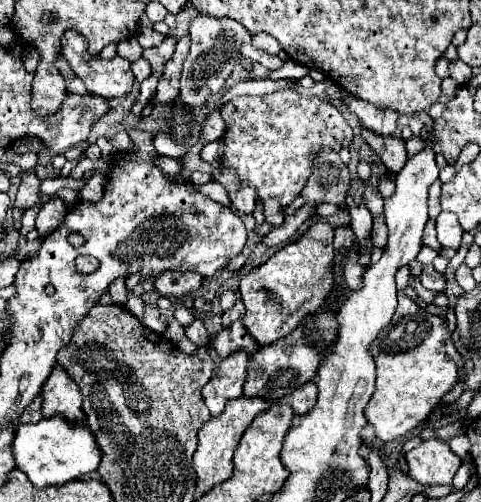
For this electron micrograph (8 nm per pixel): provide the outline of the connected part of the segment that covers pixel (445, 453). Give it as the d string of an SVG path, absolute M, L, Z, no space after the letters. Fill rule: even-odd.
M430 439L406 453L408 475L422 485L452 485L462 461L450 451L446 441Z

